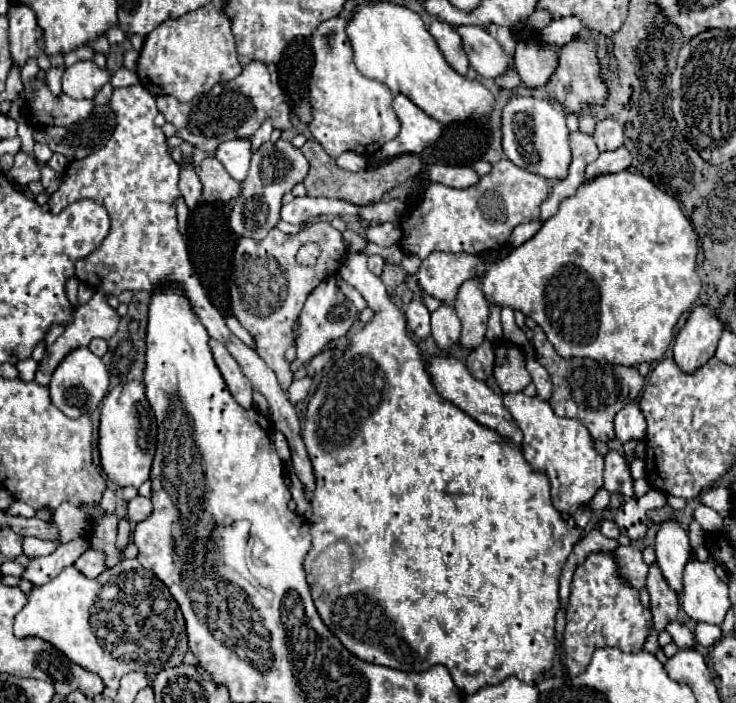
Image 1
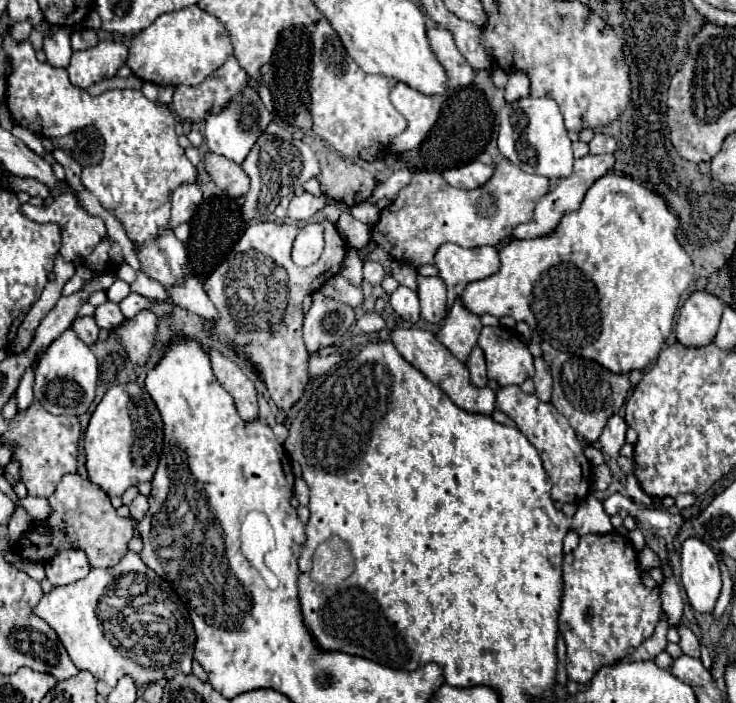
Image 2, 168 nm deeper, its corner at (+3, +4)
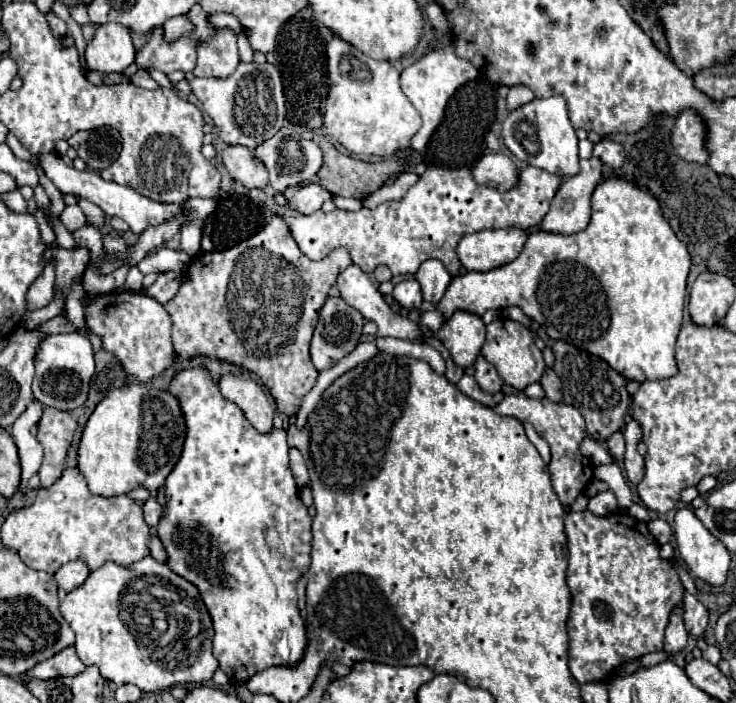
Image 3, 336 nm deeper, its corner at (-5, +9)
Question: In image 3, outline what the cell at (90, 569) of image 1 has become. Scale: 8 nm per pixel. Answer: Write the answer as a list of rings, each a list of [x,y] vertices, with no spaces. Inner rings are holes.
[[[72,560],[72,562],[64,564],[54,576],[56,576],[58,586],[64,588],[66,592],[70,592],[70,590],[78,588],[86,580],[88,572],[90,572],[90,568],[88,568],[88,564],[84,560]]]

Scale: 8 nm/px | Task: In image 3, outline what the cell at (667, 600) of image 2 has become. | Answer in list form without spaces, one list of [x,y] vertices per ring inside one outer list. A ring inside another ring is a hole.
[[[682,606],[674,608],[674,612],[670,614],[670,622],[666,626],[666,638],[664,638],[664,650],[668,654],[682,652],[686,642],[688,642],[688,632],[686,632],[682,616],[684,616],[684,608]]]

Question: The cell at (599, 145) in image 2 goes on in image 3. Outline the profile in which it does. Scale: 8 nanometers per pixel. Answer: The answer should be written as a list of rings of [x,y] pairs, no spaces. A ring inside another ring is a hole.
[[[602,138],[598,144],[594,144],[594,156],[600,158],[606,166],[620,168],[624,162],[624,148],[622,148],[622,144],[618,144],[610,138]]]

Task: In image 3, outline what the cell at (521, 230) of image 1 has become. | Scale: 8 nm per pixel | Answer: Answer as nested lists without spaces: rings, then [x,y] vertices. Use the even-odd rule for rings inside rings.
[[[586,158],[580,160],[580,174],[570,176],[562,182],[562,186],[558,188],[556,196],[552,198],[550,204],[550,212],[544,216],[540,230],[544,232],[556,232],[556,234],[576,234],[580,230],[584,230],[588,226],[588,216],[590,216],[590,196],[594,192],[594,188],[598,186],[598,182],[602,180],[602,160],[600,158]]]

